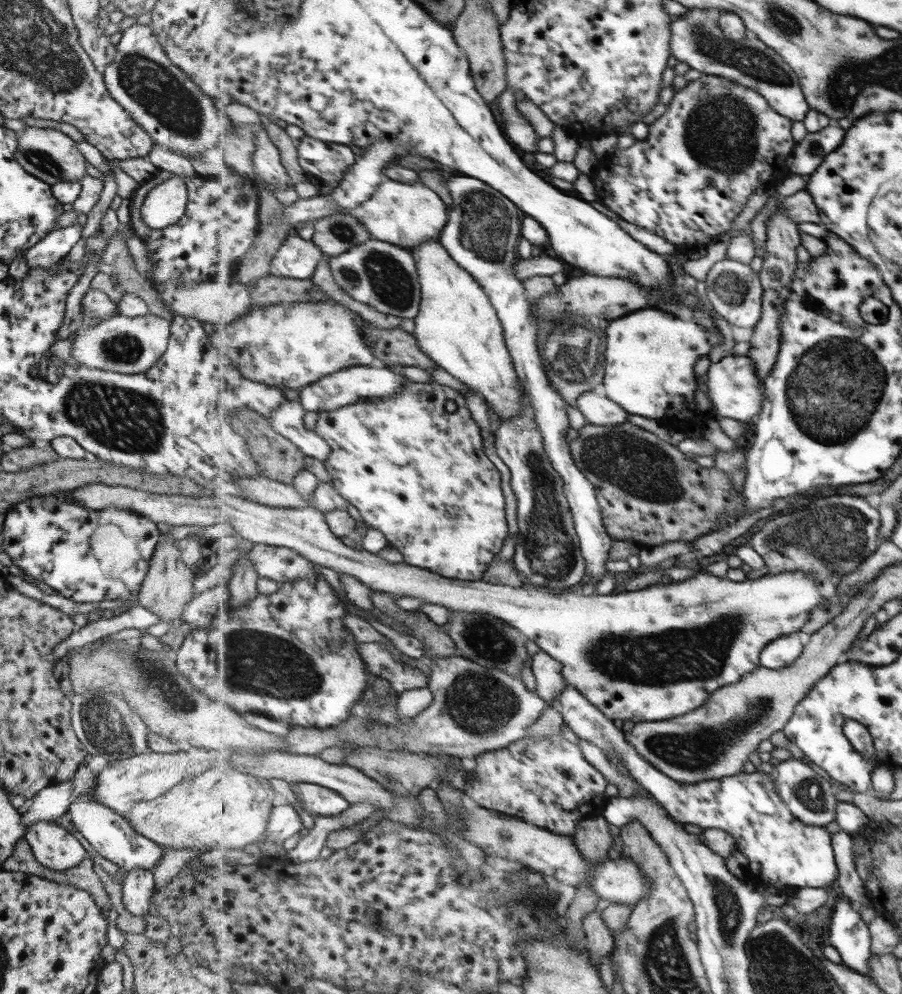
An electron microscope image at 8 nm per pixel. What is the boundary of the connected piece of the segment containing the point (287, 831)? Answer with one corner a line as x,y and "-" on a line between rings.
280,805
273,808
268,831
264,838
274,840
276,844
281,845
287,838
298,834
301,828
303,828
303,820
301,820
297,808
290,805

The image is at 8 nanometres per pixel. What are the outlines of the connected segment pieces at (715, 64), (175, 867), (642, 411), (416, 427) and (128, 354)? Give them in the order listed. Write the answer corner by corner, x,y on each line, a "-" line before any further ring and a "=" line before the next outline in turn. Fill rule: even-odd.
688,8
687,14
671,17
672,56
702,74
722,76
760,92
778,113
791,120
805,120
811,108
799,77
774,48
751,33
739,42
728,39
718,22
709,18
707,9
=
159,845
161,849
161,856
157,859
156,865
152,868
152,877
154,878
154,886
156,889
164,887
171,879
177,876
178,872
183,868
188,860
198,856
201,852
199,849
174,849
169,847
163,847
=
651,307
611,320
605,331
607,344
605,350
601,352
601,357
606,363
603,382
606,395
622,404
630,414
653,418
667,429
680,430
685,435
705,430
709,422
719,418
719,415
711,410
705,411
705,408
701,408
701,400
697,400
697,376
695,376
697,359
707,356
713,350
713,346
724,341
717,328
707,331
693,319
681,320
661,308
=
408,382
408,386
403,391
399,391
392,397
350,404
332,411
320,411
315,431
332,446
331,454
323,461
331,478
330,483
335,485
337,492
340,492
351,505
359,510
362,520
367,526
378,529
388,538
390,544
402,553
407,564
430,570
447,578
468,581
477,581
483,578
490,564
495,560
495,556
501,552
501,548
505,544
505,538
509,534
509,524
505,518
505,494
501,490
501,472
495,468
495,464
489,460
489,456
483,450
481,428
473,420
471,410
467,408
463,394
437,383
-
449,400
456,403
456,411
449,412
447,410
445,404
=
118,314
93,328
84,325
73,334
70,358
90,369
130,375
145,372
157,362
171,339
171,322
149,314
131,318

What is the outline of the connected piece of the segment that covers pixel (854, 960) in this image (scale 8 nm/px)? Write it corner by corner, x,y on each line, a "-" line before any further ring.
839,898
831,913
829,942
840,952
842,963
871,976
872,933
848,898

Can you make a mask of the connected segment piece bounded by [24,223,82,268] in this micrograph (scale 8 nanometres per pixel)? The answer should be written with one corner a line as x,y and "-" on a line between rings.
79,224
49,232
41,241
26,250
25,263
29,268
49,268
59,258
66,256
81,236

